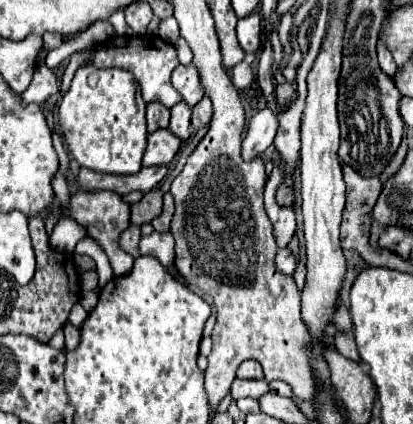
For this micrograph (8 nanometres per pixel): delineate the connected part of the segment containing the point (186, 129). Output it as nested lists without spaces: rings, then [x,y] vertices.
[[[178,102],[176,106],[172,106],[170,112],[172,112],[172,116],[170,116],[168,130],[172,134],[176,134],[180,140],[188,140],[192,136],[192,126],[190,126],[192,108],[186,102]]]

